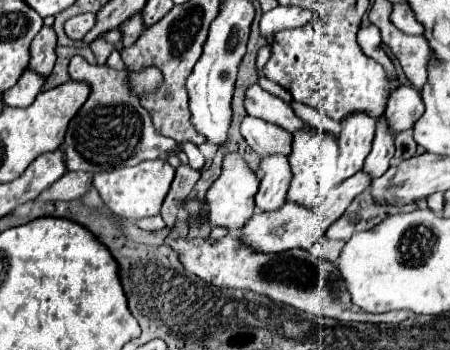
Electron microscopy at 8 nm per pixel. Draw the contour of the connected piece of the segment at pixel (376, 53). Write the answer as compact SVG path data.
M370 23L368 27L362 27L362 29L358 31L358 45L362 47L362 51L364 51L368 57L372 57L374 61L378 61L378 63L384 67L384 71L386 71L386 75L388 75L390 81L396 81L396 69L394 69L390 57L388 57L388 55L384 53L384 49L382 49L380 31L376 31L376 27L374 27L372 23Z

